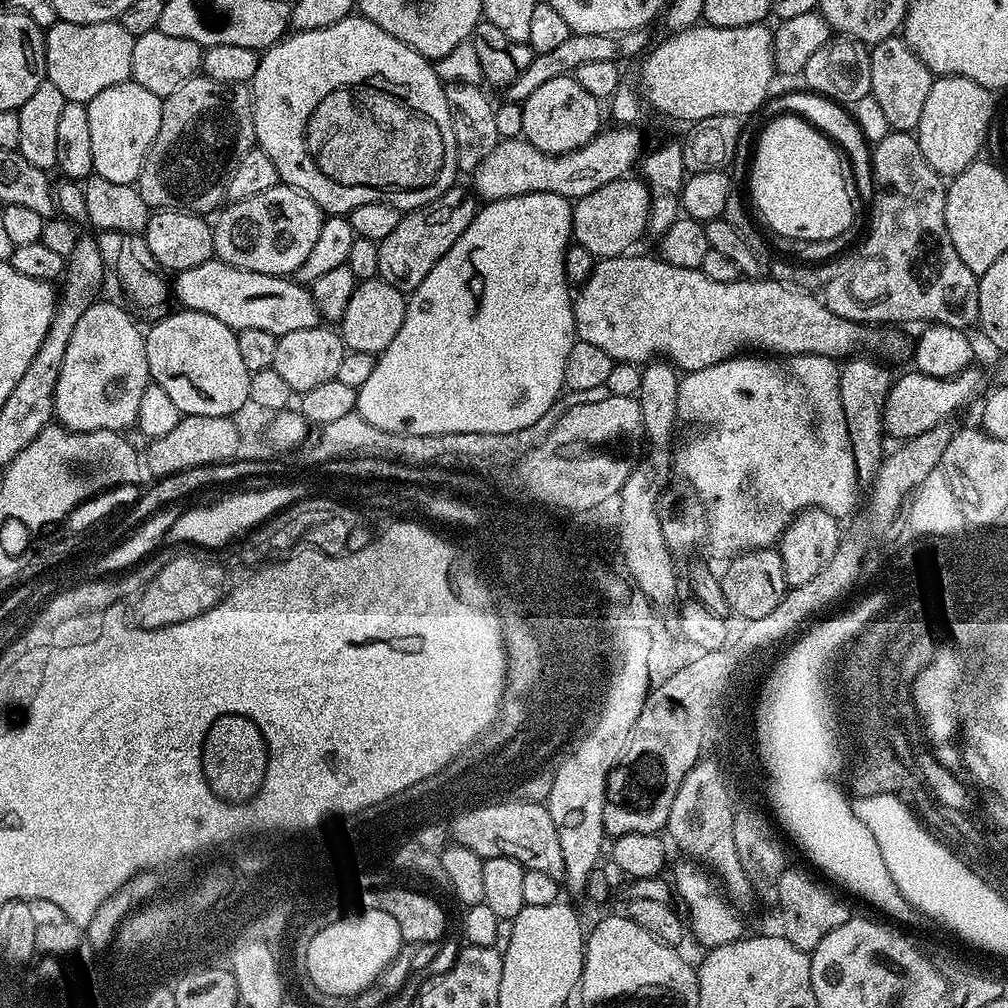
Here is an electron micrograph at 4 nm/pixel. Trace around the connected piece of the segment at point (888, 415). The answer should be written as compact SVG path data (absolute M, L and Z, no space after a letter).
M969 366L962 369L956 376L936 378L930 374L922 374L909 370L905 376L897 375L892 381L884 399L884 430L889 437L897 436L897 441L903 442L913 436L925 432L943 423L963 404L981 395L980 387L984 384L984 376Z

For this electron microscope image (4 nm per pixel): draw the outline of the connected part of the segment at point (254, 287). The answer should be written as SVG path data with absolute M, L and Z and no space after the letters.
M219 258L175 273L174 300L180 303L177 305L181 309L210 314L218 318L218 322L226 322L226 326L236 332L267 330L277 338L294 330L315 328L322 320L316 299L305 285L288 276L271 276L235 268Z

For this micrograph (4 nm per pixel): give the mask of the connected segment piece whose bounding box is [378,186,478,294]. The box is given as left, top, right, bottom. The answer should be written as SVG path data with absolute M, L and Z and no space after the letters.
M453 186L447 188L434 202L421 208L405 211L400 217L398 226L386 234L386 238L378 241L378 276L379 279L390 282L405 294L413 290L434 270L434 266L458 242L458 238L470 226L478 211L478 200L467 187Z

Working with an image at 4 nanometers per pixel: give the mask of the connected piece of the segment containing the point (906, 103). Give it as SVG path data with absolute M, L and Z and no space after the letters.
M899 35L886 38L870 48L870 95L876 99L878 106L886 114L889 129L898 132L915 133L922 118L922 109L926 97L930 95L930 86L934 73L912 53L912 49Z

